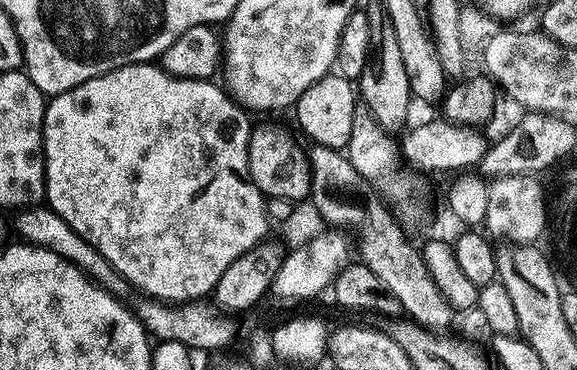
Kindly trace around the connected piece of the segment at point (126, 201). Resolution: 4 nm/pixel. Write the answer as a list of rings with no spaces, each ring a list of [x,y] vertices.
[[[157,63],[120,65],[109,73],[87,79],[62,93],[52,94],[45,107],[43,152],[45,155],[45,195],[48,208],[54,209],[99,255],[111,263],[115,271],[130,286],[142,289],[146,298],[160,303],[197,303],[208,298],[219,283],[223,271],[240,256],[256,248],[268,238],[271,218],[267,198],[249,175],[250,114],[224,88],[212,80],[196,81],[187,77],[173,77]]]

